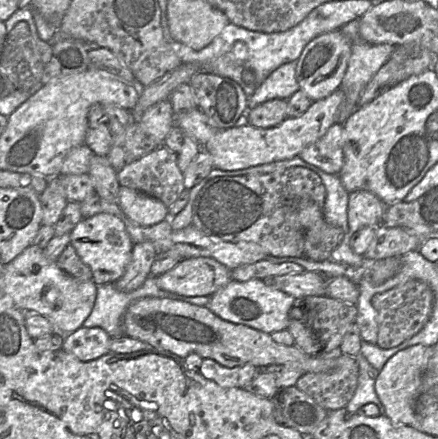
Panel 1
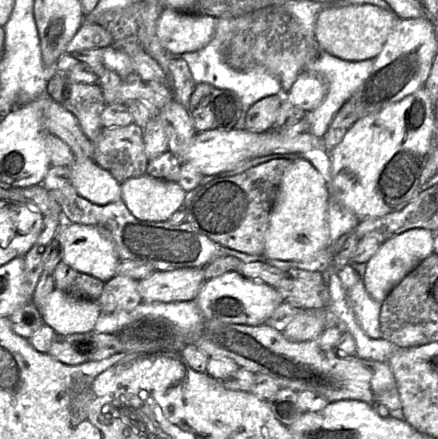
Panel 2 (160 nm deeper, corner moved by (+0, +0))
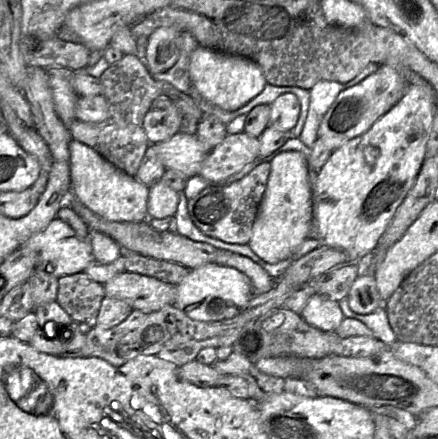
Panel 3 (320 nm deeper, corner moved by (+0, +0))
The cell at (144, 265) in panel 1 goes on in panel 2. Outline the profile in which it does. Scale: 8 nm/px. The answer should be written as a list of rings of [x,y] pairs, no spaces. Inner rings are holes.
[[[115,275],[105,283],[98,302],[103,313],[133,310],[142,302],[138,281],[127,276]]]

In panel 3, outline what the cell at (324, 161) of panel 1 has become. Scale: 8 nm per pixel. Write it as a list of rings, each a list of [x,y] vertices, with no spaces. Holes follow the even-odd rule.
[[[241,132],[229,134],[210,151],[202,163],[199,176],[210,184],[220,184],[259,157],[259,137]]]

